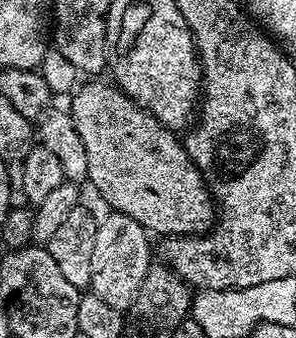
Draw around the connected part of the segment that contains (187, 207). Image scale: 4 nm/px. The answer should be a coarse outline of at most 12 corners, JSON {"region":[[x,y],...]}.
{"region":[[111,81],[70,98],[87,181],[153,235],[218,217],[181,141]]}

